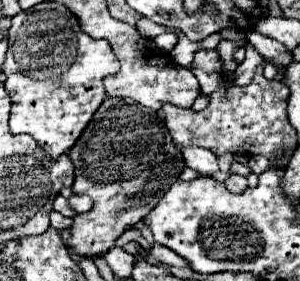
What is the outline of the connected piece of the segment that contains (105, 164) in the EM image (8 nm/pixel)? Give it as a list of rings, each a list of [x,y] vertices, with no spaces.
[[[107,97],[101,103],[69,157],[75,165],[73,193],[89,195],[95,205],[89,213],[73,217],[67,247],[89,259],[105,255],[115,247],[115,241],[125,229],[135,227],[145,219],[157,205],[157,197],[179,179],[179,173],[185,167],[183,157],[173,145],[165,121],[157,111],[113,97]]]

